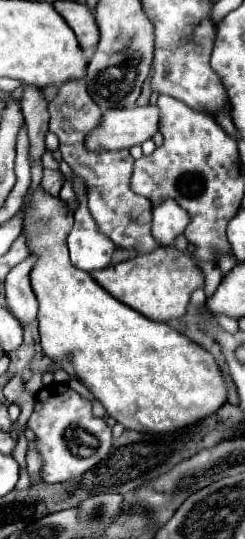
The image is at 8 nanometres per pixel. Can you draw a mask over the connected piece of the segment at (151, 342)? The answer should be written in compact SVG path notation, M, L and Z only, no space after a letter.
M38 188L24 220L24 228L30 232L30 252L38 254L38 262L30 272L30 282L40 304L38 322L44 354L68 374L72 366L72 374L94 394L106 414L128 430L138 430L144 434L170 434L170 430L182 430L218 412L222 404L226 404L228 388L212 354L178 334L168 324L148 320L134 312L102 290L88 272L74 268L66 246L66 238L72 228L72 214L66 212L68 210L62 206L60 198L52 198Z

